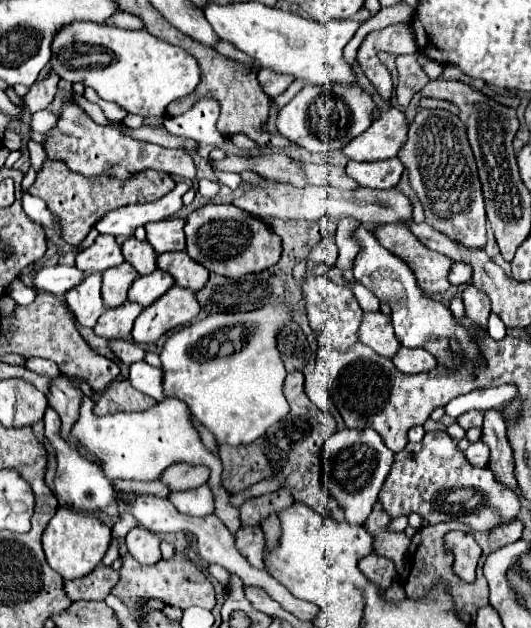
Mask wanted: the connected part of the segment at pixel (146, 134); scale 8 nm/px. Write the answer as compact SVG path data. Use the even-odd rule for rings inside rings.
M123 125L122 130L127 135L132 135L132 137L136 137L136 139L140 139L140 141L158 143L158 145L162 145L162 147L180 147L180 149L186 149L186 151L198 151L198 143L196 143L196 141L176 137L176 135L168 133L164 127L142 125L140 129L131 129Z

